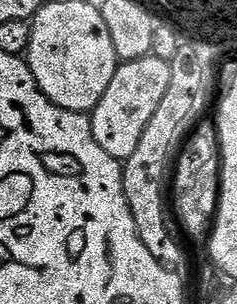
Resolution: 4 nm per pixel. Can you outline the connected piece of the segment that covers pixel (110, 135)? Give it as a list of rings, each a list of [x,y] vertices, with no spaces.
[[[148,55],[119,63],[108,90],[104,90],[104,98],[100,98],[94,111],[89,113],[92,134],[96,134],[96,142],[100,142],[104,154],[112,154],[112,158],[123,162],[136,154],[136,146],[140,146],[140,138],[144,138],[148,122],[152,122],[160,101],[164,99],[164,94],[168,94],[168,82],[172,82],[170,62],[161,61],[156,56]]]

